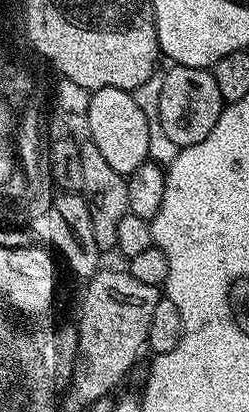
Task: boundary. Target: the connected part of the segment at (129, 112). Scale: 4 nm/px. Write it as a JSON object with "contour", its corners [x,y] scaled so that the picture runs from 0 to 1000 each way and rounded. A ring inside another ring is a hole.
{"contour":[[[422,211],[369,223],[341,301],[357,320],[357,337],[406,367],[406,376],[438,393],[454,415],[522,425],[550,415],[550,405],[598,388],[598,301],[574,269],[538,248],[538,231],[506,216]]]}

